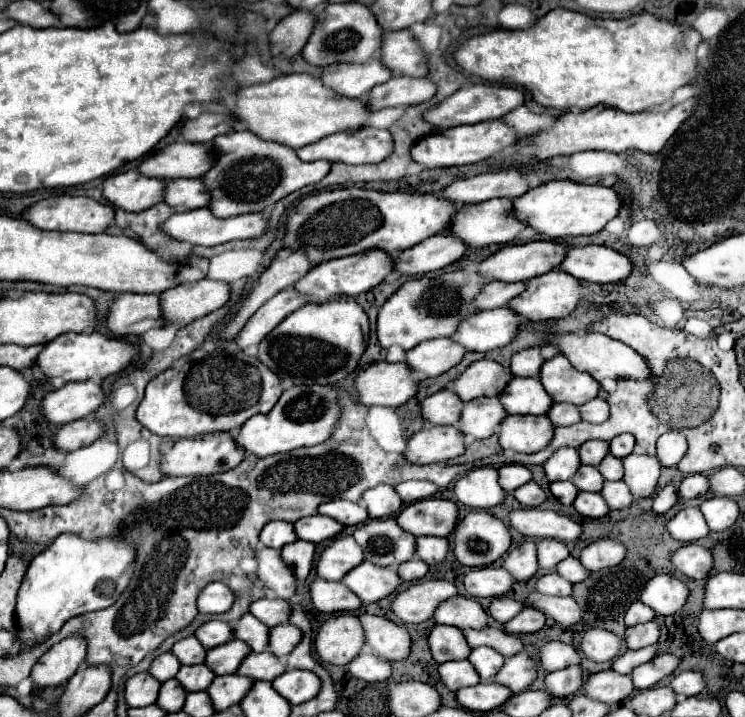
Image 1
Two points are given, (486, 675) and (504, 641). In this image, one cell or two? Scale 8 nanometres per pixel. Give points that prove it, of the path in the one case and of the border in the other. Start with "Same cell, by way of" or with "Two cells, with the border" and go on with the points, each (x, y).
Two cells, with the border (471, 649), (487, 646), (490, 648), (494, 648), (496, 652), (500, 652), (500, 654), (502, 654), (502, 656), (505, 657)

